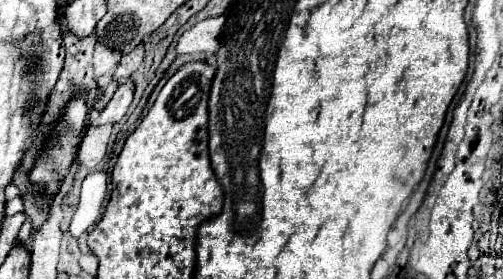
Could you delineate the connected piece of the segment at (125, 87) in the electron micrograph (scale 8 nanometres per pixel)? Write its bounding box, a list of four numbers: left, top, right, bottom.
[91,81,133,125]

